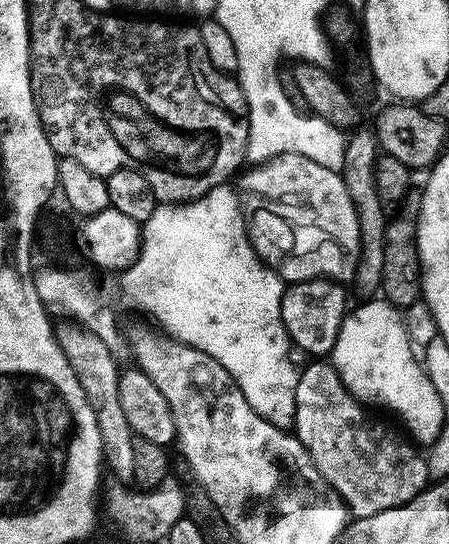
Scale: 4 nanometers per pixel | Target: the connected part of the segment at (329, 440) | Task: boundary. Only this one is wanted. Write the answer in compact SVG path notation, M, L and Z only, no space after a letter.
M311 360L308 362L311 363L305 368L302 367L299 382L295 385L293 433L299 439L299 443L311 453L311 459L321 472L324 482L334 493L336 490L343 497L342 505L349 511L350 517L357 519L373 516L377 512L385 512L385 508L397 508L413 500L413 496L420 494L428 485L428 459L424 455L423 459L418 454L420 451L402 433L394 434L387 426L378 426L375 422L367 423L367 418L363 415L364 407L358 401L339 402L342 398L346 399L348 393L330 361Z

